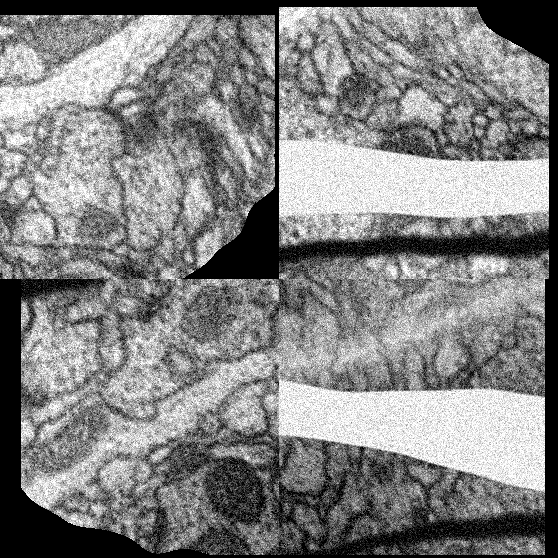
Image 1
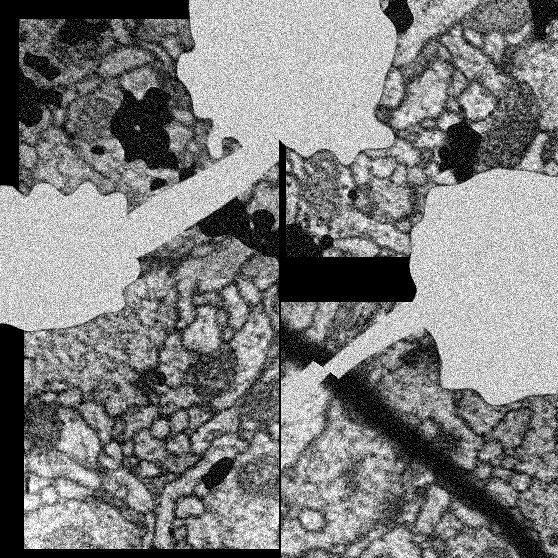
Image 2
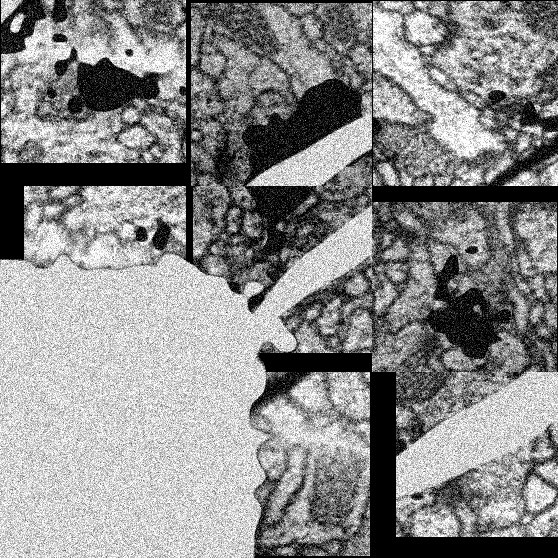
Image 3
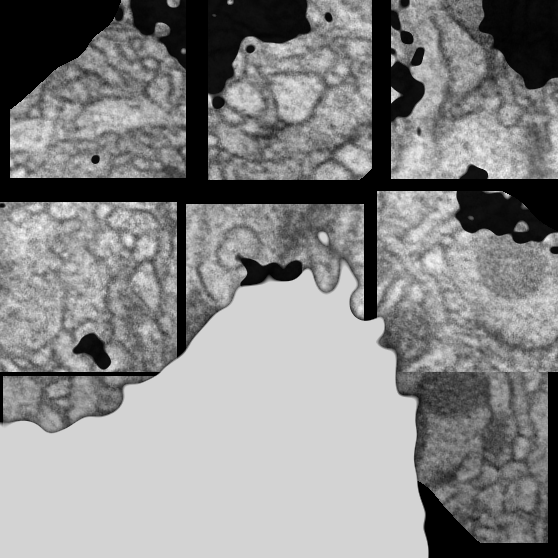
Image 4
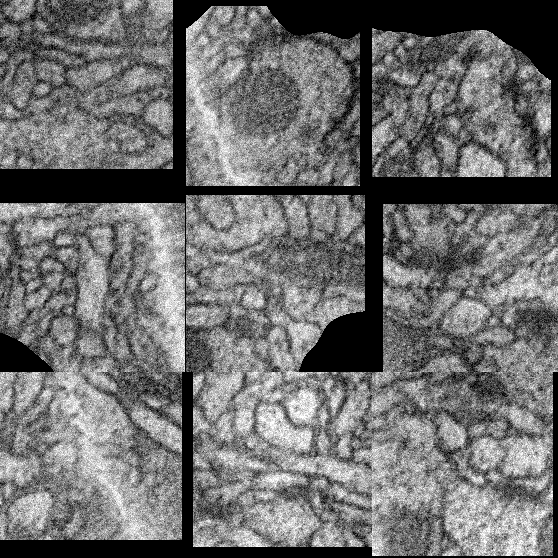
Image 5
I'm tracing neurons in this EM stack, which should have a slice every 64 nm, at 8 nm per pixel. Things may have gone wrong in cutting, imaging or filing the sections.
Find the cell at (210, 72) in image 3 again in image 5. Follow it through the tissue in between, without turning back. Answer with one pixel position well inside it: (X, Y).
(299, 226)

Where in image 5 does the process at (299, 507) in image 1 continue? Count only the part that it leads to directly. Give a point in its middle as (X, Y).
(302, 406)

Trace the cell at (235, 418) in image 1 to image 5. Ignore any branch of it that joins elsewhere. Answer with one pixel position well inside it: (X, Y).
(527, 456)

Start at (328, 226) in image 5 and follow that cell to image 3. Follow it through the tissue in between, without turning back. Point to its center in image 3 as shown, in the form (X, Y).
(548, 237)

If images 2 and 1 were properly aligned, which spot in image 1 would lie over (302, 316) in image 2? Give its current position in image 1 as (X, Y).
(115, 467)

